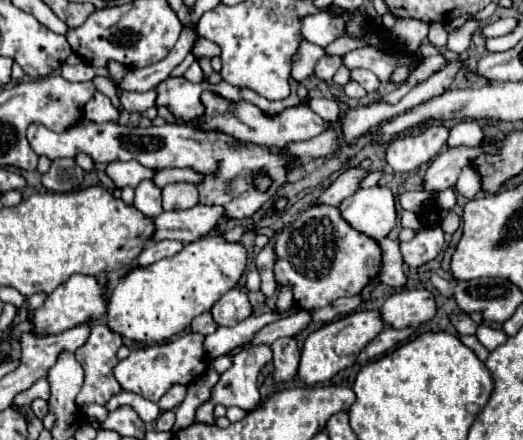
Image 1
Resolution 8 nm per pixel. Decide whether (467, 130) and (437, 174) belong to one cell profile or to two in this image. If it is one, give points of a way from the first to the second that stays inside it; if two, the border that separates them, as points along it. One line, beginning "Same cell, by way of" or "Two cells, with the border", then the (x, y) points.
Two cells, with the border (449, 146), (475, 147), (485, 137)

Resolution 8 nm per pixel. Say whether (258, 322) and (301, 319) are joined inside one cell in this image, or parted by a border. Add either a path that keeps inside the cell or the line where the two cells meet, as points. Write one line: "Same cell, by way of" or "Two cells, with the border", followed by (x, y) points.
Two cells, with the border (250, 342), (262, 327), (268, 326), (282, 317), (296, 313), (296, 311), (299, 311), (299, 308)

